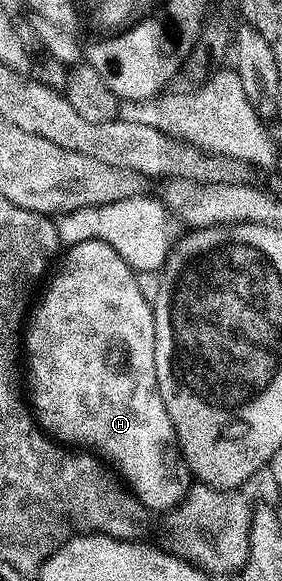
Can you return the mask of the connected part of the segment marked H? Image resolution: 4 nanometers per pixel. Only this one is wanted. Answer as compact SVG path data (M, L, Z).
M96 239L73 243L62 252L62 259L63 264L54 268L51 284L44 289L39 304L37 299L25 323L29 406L40 428L54 442L94 453L114 468L148 512L169 512L185 498L193 476L179 452L177 433L157 385L154 306L145 301L137 286L136 271L113 245Z

